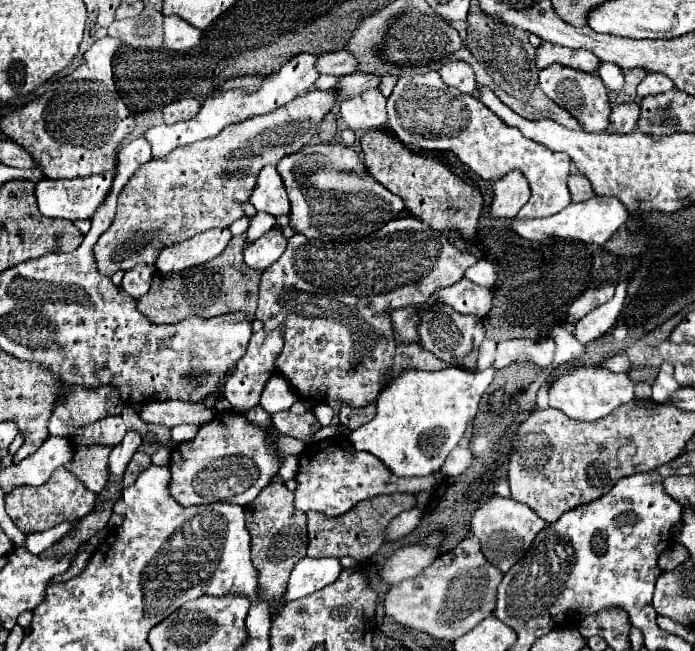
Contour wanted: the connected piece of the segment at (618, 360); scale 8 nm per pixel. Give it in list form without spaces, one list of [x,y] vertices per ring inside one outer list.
[[[624,352],[614,354],[610,358],[604,358],[600,362],[600,366],[606,368],[606,370],[610,370],[610,372],[630,372],[630,360],[628,360],[628,356]]]

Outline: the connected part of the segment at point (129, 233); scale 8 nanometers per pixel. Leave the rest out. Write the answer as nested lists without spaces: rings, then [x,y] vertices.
[[[310,90],[308,94],[302,94],[300,98],[288,102],[288,106],[274,110],[272,114],[262,114],[238,122],[236,126],[226,126],[216,138],[206,138],[196,144],[180,146],[172,150],[168,156],[150,160],[144,166],[140,166],[140,170],[136,170],[136,174],[118,194],[118,210],[112,226],[96,242],[96,262],[100,264],[100,272],[112,276],[116,270],[126,272],[138,264],[154,266],[160,252],[166,246],[180,244],[182,240],[188,240],[210,228],[228,228],[234,220],[242,218],[244,216],[242,204],[248,202],[260,170],[268,164],[278,164],[278,160],[282,160],[284,156],[294,154],[296,150],[310,144],[314,136],[304,136],[304,130],[320,124],[320,120],[324,118],[324,114],[330,112],[334,102],[336,102],[334,90],[326,92]]]

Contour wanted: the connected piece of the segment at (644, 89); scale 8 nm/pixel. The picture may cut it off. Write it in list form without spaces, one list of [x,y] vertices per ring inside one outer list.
[[[648,74],[640,84],[638,84],[638,96],[650,96],[650,94],[660,94],[660,92],[668,92],[674,88],[674,82],[668,80],[662,74]]]

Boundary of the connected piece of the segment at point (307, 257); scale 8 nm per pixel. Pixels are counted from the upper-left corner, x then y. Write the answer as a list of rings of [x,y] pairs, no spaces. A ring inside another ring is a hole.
[[[406,216],[406,218],[398,218],[388,222],[386,226],[382,226],[376,234],[370,234],[368,238],[362,240],[352,240],[352,242],[316,242],[316,240],[308,240],[304,234],[294,234],[288,240],[288,248],[284,250],[284,254],[262,274],[260,280],[260,300],[258,300],[258,308],[256,308],[256,318],[264,322],[264,330],[272,330],[272,326],[284,326],[284,350],[280,354],[280,358],[276,360],[276,370],[288,378],[288,382],[294,386],[294,390],[298,392],[300,398],[304,400],[312,400],[312,402],[332,402],[332,400],[340,400],[340,402],[348,402],[350,406],[366,406],[368,402],[374,402],[376,394],[380,394],[380,384],[386,378],[386,370],[392,368],[394,374],[398,374],[402,368],[420,368],[420,370],[444,370],[448,366],[460,366],[456,360],[444,362],[440,358],[436,358],[432,352],[424,350],[422,346],[404,346],[398,348],[396,342],[392,342],[392,326],[388,326],[388,314],[400,306],[418,306],[420,302],[426,302],[426,298],[442,288],[442,286],[452,286],[458,280],[464,278],[466,268],[474,266],[478,262],[476,256],[466,254],[466,252],[458,252],[450,242],[446,234],[440,234],[436,230],[432,230],[426,222],[420,222],[418,218]]]

